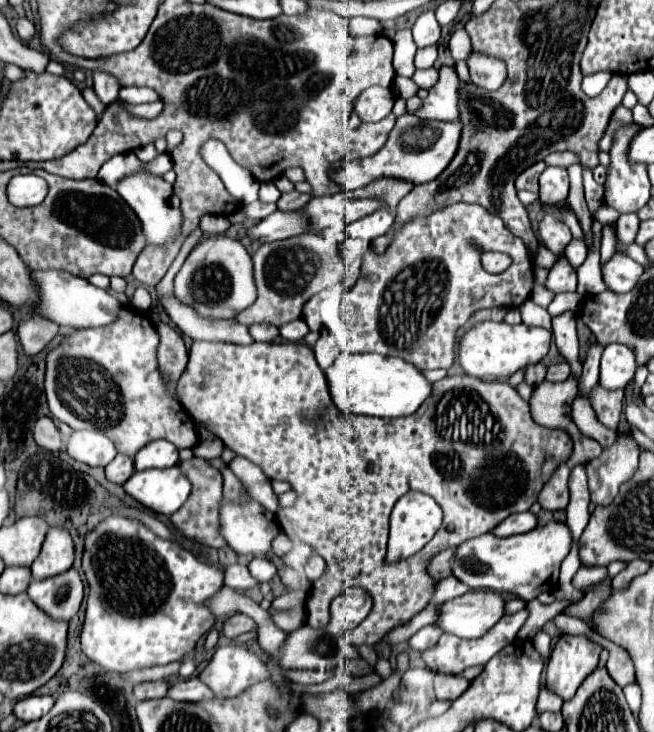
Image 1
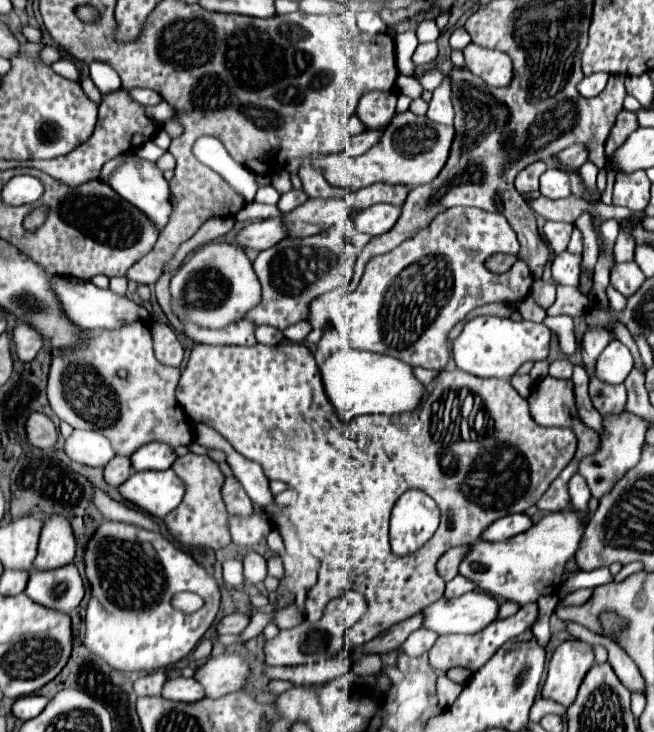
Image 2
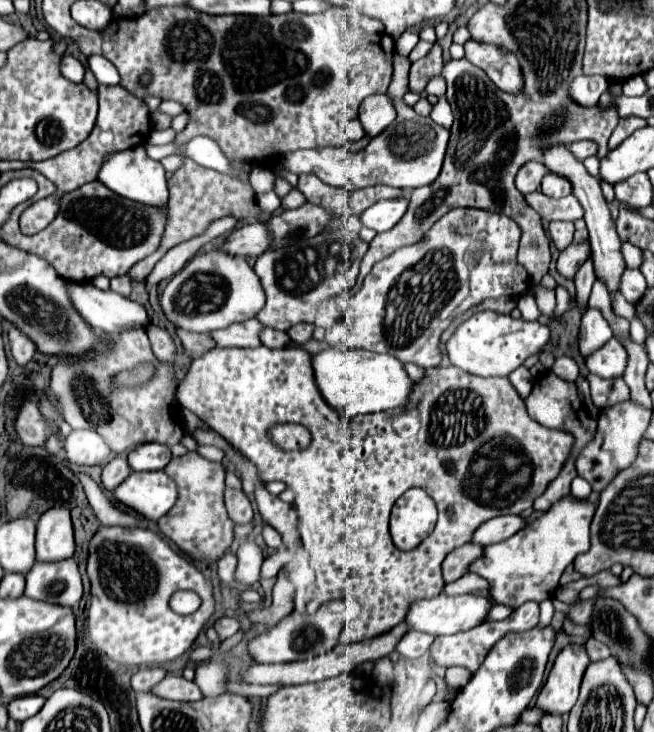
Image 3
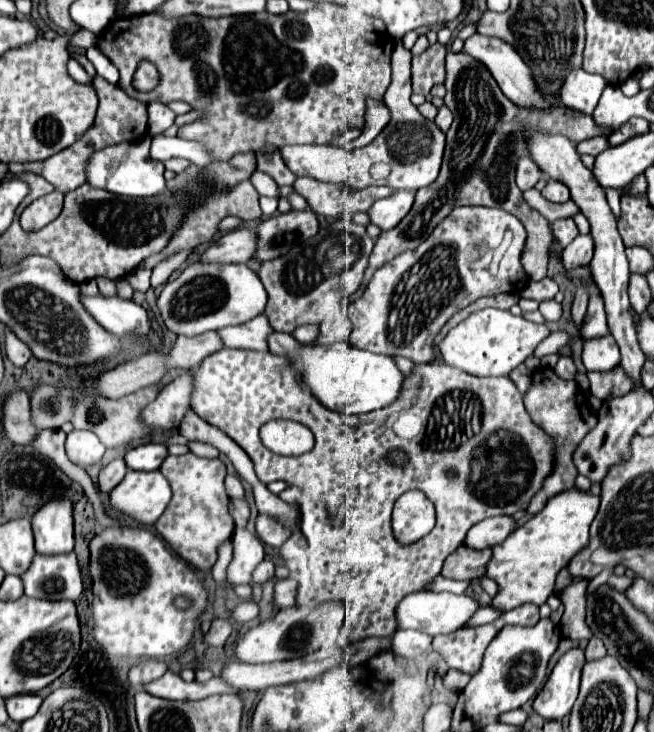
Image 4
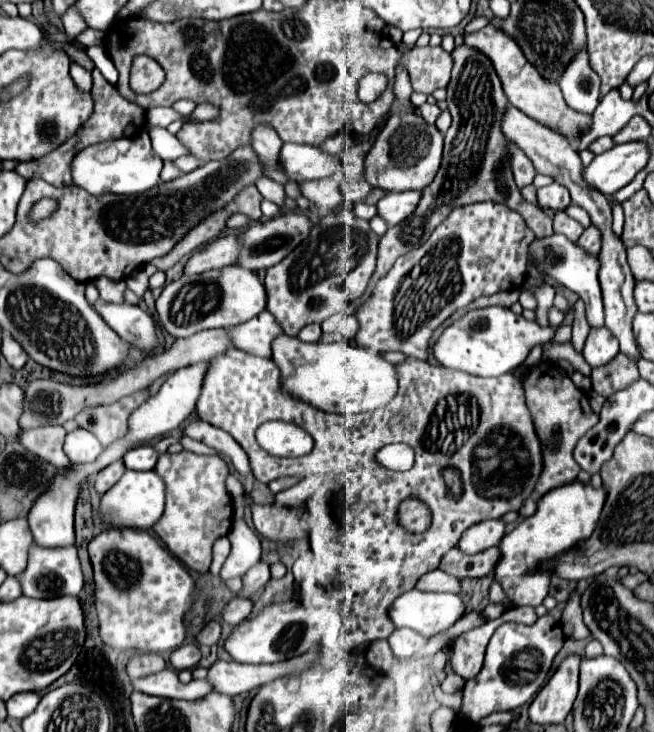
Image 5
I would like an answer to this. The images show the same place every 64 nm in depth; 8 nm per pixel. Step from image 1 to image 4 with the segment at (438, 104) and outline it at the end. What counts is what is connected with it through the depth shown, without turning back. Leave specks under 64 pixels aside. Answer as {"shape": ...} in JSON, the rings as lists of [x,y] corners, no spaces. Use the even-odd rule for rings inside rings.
{"shape":[[[442,106],[442,108],[438,108],[438,114],[436,114],[436,118],[434,118],[434,122],[446,132],[448,128],[450,128],[450,124],[452,124],[452,112],[446,108],[446,106]]]}

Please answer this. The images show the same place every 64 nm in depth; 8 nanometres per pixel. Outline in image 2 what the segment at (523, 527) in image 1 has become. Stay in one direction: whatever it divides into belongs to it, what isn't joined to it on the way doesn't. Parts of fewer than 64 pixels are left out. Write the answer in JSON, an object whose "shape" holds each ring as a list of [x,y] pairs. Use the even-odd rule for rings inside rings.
{"shape":[[[512,514],[512,516],[504,516],[500,520],[496,520],[494,524],[490,524],[490,528],[486,528],[486,532],[480,536],[482,540],[504,540],[504,538],[512,538],[524,530],[528,530],[532,526],[532,518],[528,514]]]}

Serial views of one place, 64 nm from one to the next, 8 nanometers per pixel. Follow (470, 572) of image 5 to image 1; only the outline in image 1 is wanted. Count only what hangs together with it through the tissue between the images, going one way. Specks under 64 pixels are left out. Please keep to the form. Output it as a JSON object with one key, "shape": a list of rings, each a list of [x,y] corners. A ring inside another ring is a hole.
{"shape":[[[442,550],[440,554],[436,554],[430,564],[428,564],[428,574],[436,580],[444,578],[444,576],[450,576],[450,560],[452,560],[452,554],[454,550]]]}

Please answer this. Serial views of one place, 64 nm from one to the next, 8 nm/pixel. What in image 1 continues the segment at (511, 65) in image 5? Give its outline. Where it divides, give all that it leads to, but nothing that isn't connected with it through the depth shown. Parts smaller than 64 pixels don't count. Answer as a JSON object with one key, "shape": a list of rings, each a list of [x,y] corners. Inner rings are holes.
{"shape":[[[472,52],[472,56],[468,58],[468,68],[472,82],[484,90],[498,90],[506,78],[504,62],[484,54]]]}

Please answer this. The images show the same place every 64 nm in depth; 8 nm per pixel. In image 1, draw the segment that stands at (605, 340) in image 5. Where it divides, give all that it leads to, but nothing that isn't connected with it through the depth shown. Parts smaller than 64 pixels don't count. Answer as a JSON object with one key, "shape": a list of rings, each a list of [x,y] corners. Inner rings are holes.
{"shape":[[[608,344],[600,362],[600,386],[606,390],[626,390],[636,372],[636,360],[628,346]]]}

